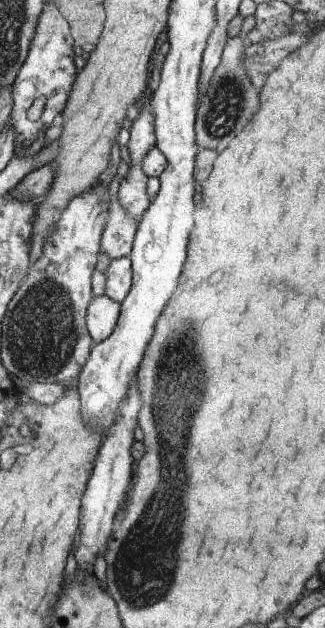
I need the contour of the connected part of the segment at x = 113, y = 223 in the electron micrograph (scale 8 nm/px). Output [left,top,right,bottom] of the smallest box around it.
[101,172,140,259]

